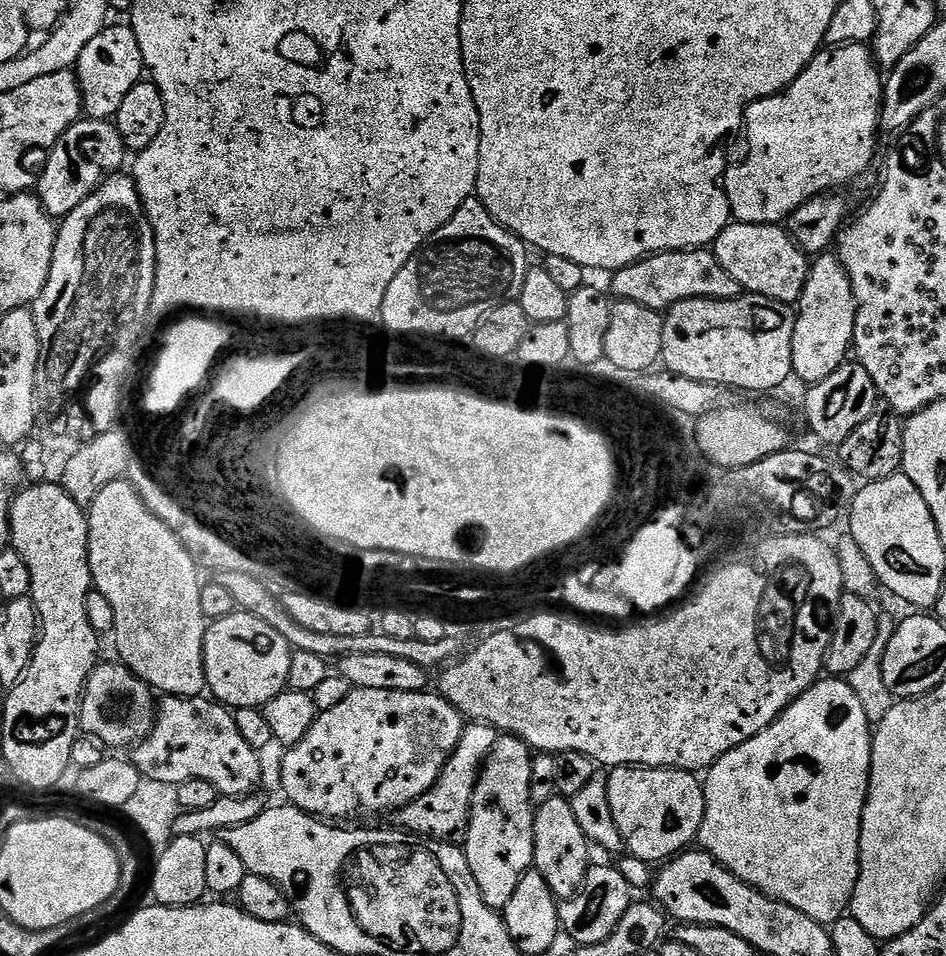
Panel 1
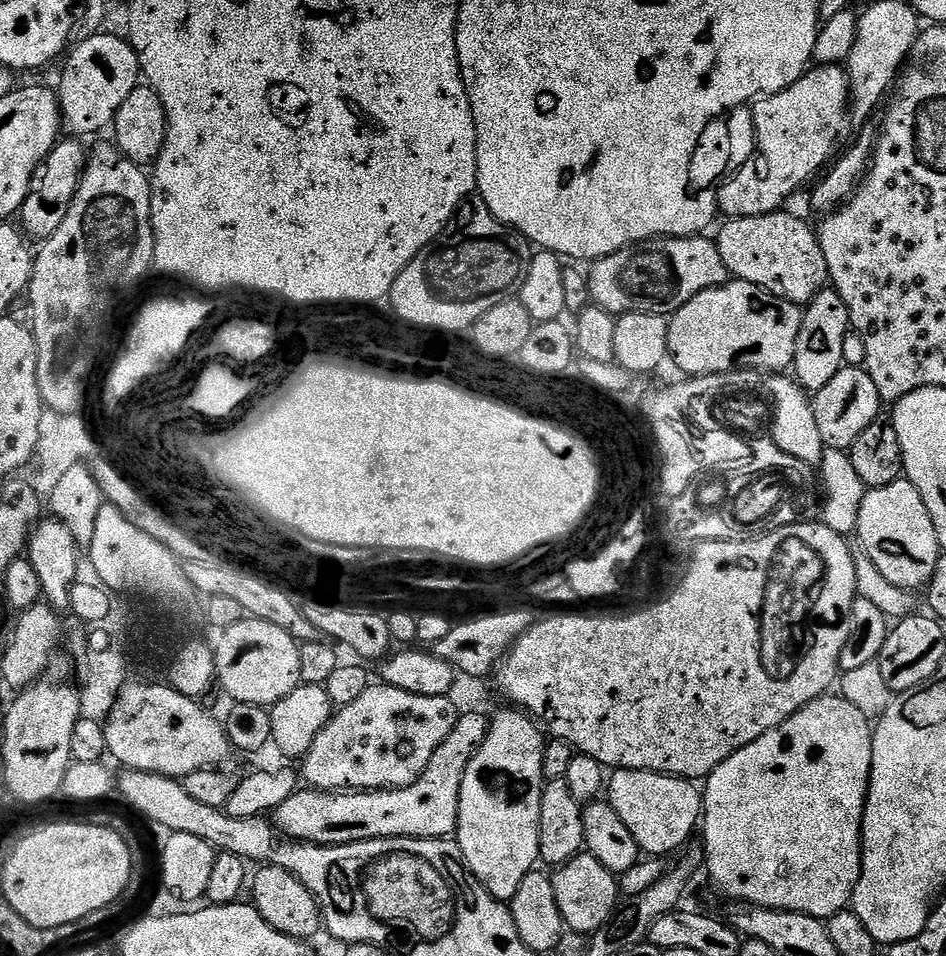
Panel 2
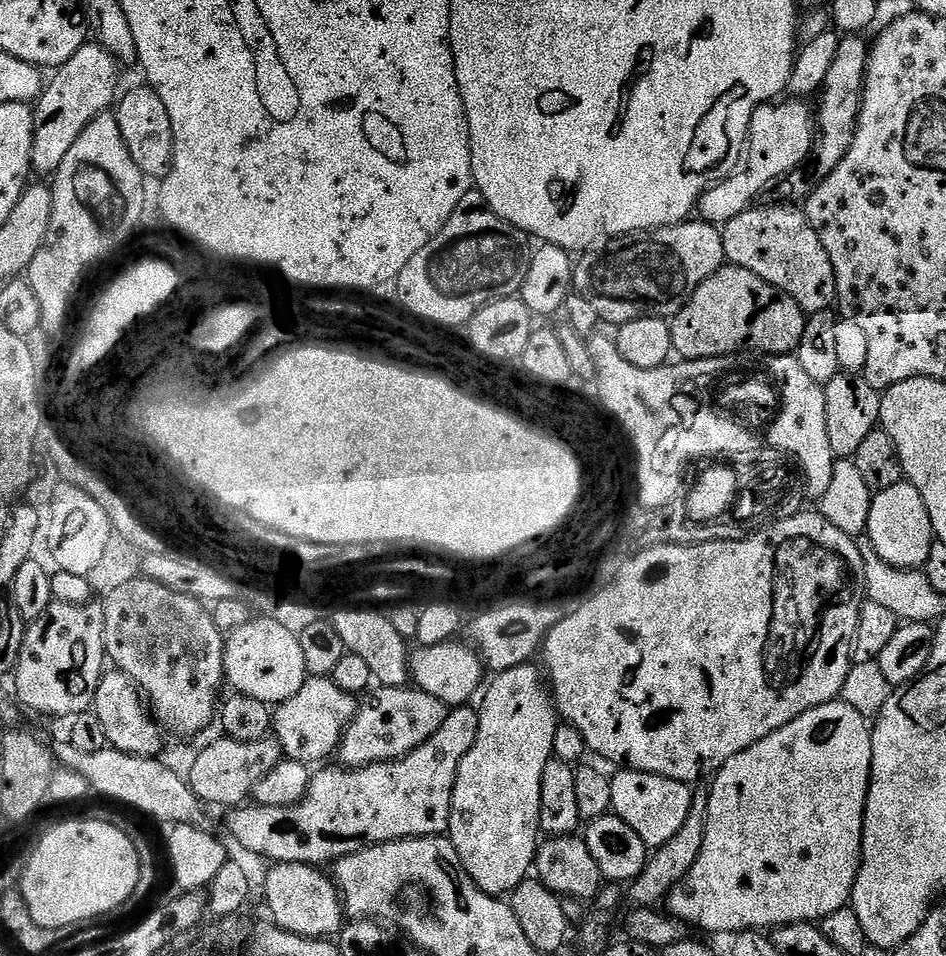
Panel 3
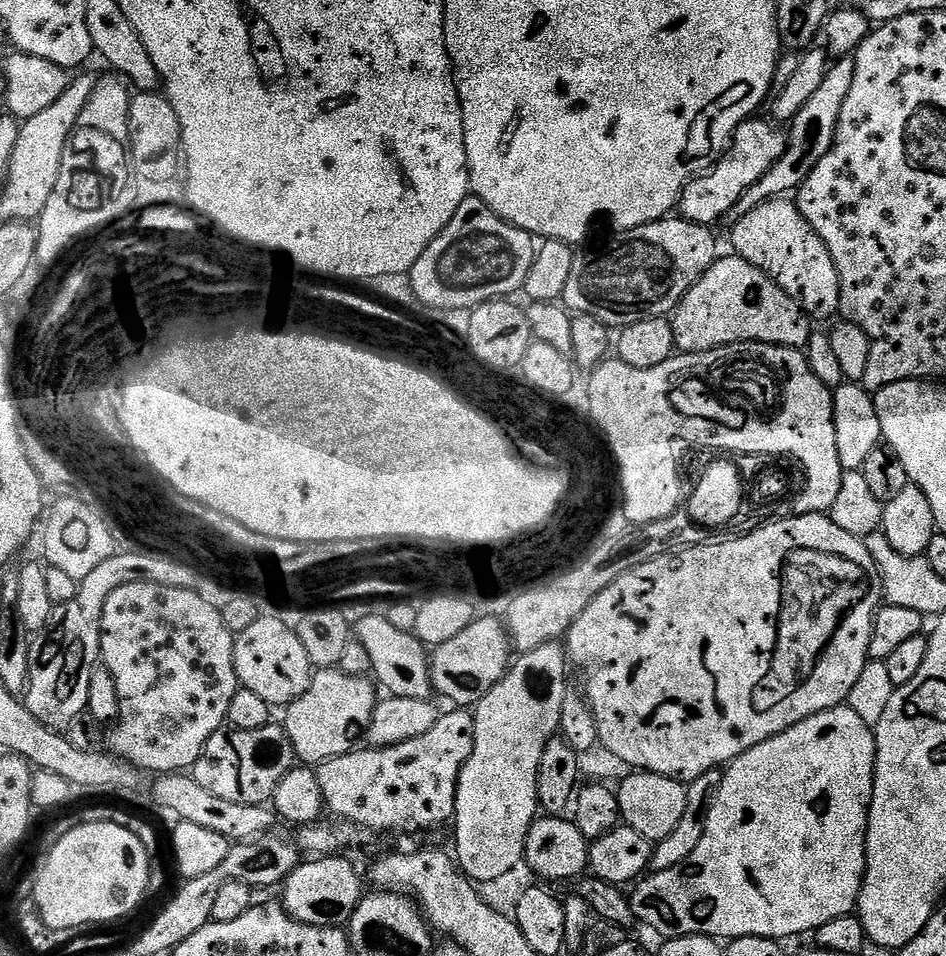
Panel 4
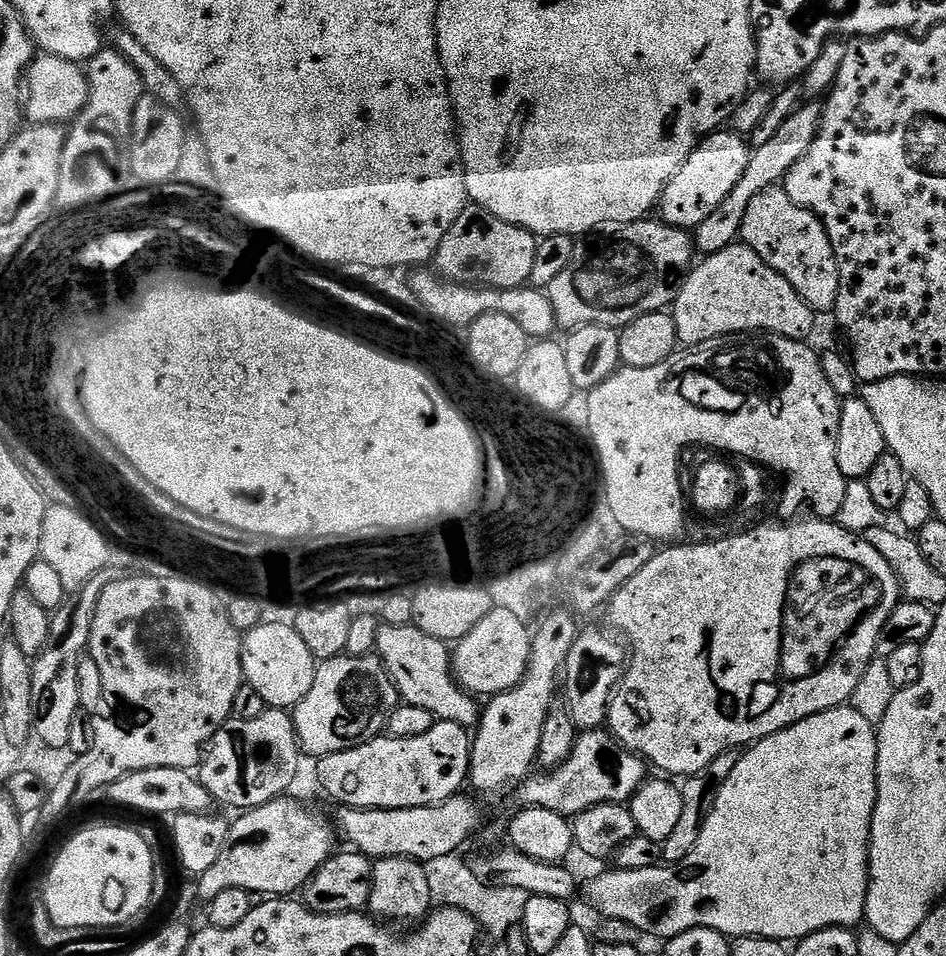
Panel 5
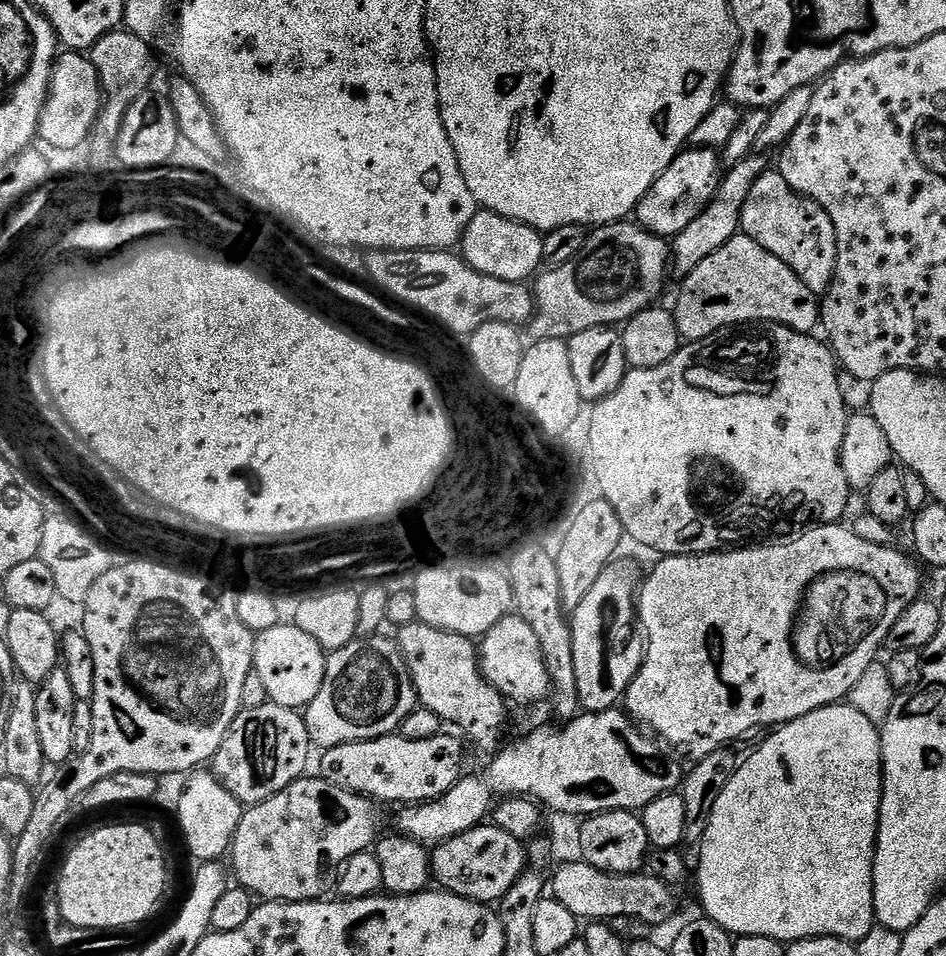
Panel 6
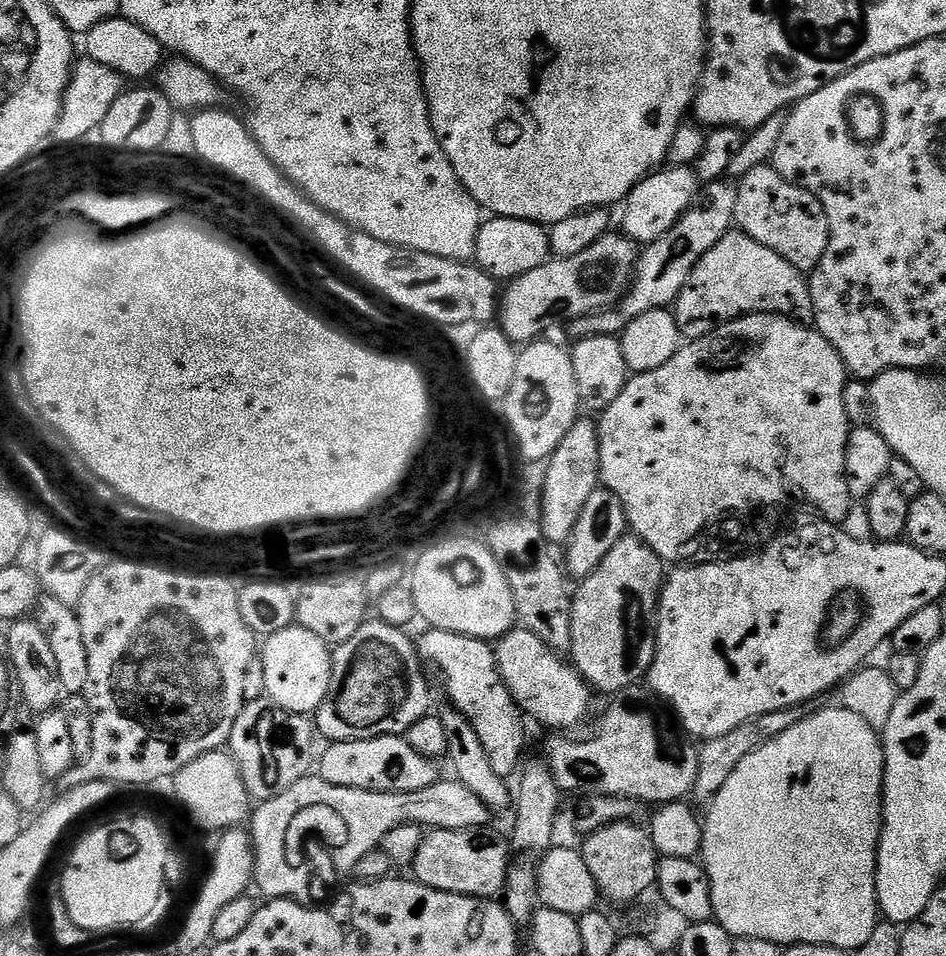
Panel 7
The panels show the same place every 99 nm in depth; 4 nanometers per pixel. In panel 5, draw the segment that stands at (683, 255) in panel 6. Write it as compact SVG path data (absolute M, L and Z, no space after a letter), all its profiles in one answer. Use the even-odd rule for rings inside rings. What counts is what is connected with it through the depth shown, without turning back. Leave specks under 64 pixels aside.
M801 103L790 114L790 118L782 122L782 127L774 134L774 138L770 138L770 142L751 149L752 157L738 186L734 186L734 190L730 190L730 195L723 200L722 206L718 206L718 210L714 210L714 214L710 214L710 218L706 218L706 222L702 222L702 226L694 230L694 248L697 253L712 256L718 250L726 250L726 246L737 243L742 218L746 218L746 210L754 194L762 194L762 190L779 185L794 166L794 162L798 162L798 158L802 158L802 154L810 150L816 131L820 128L821 111L819 103Z

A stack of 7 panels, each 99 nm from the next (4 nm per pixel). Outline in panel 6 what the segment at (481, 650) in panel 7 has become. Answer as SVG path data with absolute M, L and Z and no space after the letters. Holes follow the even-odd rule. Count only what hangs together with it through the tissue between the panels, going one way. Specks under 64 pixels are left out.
M407 624L398 632L398 647L412 675L412 685L416 691L419 707L438 714L441 722L453 724L461 728L482 751L492 754L501 747L500 735L504 732L504 723L508 720L506 701L498 690L490 686L480 673L478 648L467 636L460 636L457 632L445 632L442 628L435 628L429 624Z

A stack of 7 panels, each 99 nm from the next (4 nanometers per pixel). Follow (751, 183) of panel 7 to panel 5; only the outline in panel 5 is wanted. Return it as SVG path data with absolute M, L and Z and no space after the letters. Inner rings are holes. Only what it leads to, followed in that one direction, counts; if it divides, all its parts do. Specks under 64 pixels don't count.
M773 186L762 190L762 194L754 194L754 198L746 210L746 218L742 218L739 239L748 244L750 250L754 250L754 254L758 254L762 258L762 262L766 262L774 270L778 270L778 274L782 274L782 278L786 278L786 282L790 282L790 286L794 286L794 290L798 290L800 297L811 306L813 312L817 314L831 313L835 309L840 275L830 238L826 234L823 222L810 210L798 206L798 202L794 202L794 198L790 198L790 194L786 194L783 186Z

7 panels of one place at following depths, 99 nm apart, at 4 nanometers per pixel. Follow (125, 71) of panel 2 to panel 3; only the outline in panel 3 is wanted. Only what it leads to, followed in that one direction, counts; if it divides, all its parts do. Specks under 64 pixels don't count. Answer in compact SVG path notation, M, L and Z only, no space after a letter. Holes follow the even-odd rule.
M86 42L61 68L55 69L47 81L44 93L34 104L36 125L32 143L32 167L38 173L55 174L62 166L62 158L74 146L78 134L103 112L117 103L121 65L101 44Z

